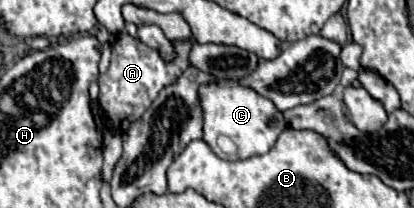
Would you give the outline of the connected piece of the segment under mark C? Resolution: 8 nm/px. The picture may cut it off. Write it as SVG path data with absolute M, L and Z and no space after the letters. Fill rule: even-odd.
M220 80L220 84L208 84L208 86L202 86L200 88L200 102L202 102L202 108L204 108L204 142L224 160L244 160L244 158L250 158L250 156L258 156L258 154L266 154L274 148L278 136L284 132L286 128L286 122L284 122L284 116L278 108L274 108L274 104L270 104L270 100L258 96L254 90L250 88L242 88L236 80ZM218 136L226 136L230 138L236 146L238 146L238 152L234 156L230 154L224 154L222 148L218 146Z

